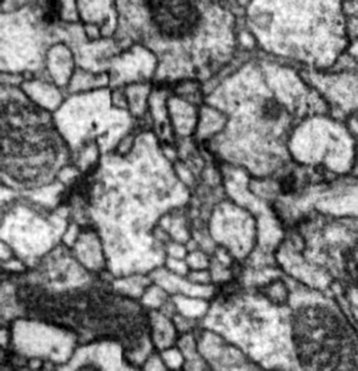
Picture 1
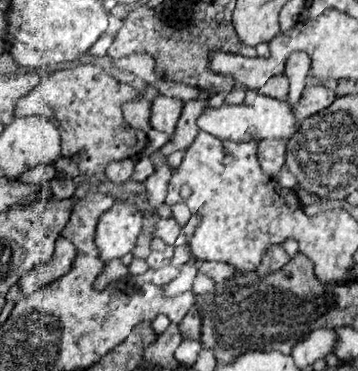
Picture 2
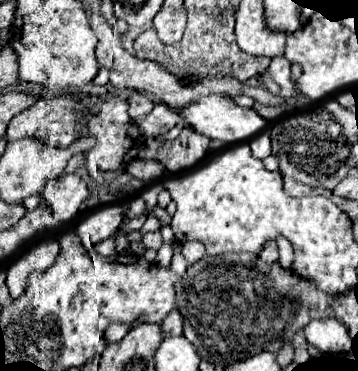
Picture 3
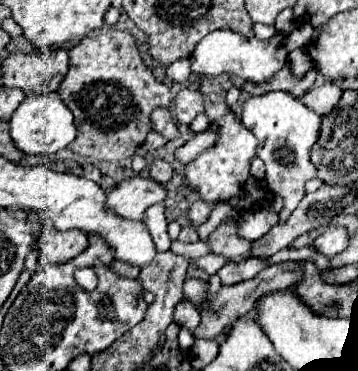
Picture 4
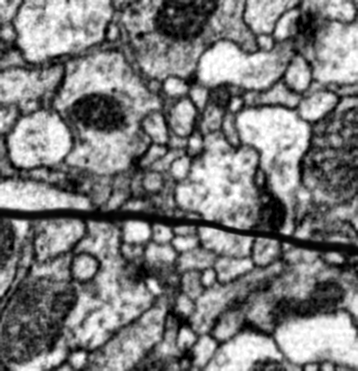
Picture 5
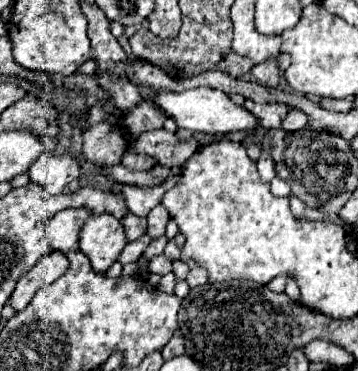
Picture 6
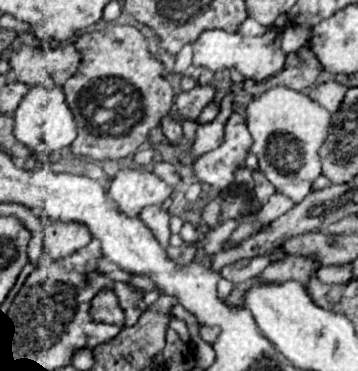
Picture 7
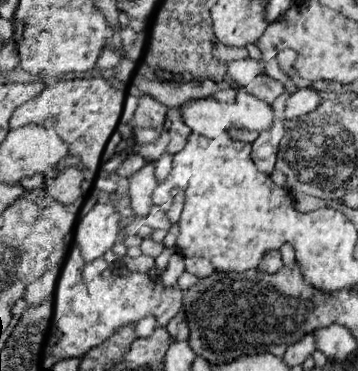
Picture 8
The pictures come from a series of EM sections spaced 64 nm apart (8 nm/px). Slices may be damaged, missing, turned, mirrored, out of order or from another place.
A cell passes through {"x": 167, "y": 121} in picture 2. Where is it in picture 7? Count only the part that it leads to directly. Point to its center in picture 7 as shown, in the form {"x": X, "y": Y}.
{"x": 190, "y": 104}

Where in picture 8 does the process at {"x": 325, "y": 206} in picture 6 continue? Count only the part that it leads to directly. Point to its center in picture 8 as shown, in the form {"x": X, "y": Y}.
{"x": 327, "y": 154}

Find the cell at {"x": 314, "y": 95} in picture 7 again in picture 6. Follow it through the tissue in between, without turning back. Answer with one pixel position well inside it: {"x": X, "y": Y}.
{"x": 294, "y": 121}

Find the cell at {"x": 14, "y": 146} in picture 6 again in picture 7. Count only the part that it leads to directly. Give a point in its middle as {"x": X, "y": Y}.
{"x": 44, "y": 124}

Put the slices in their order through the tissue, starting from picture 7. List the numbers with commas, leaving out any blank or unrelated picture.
7, 4, 5, 1, 2, 8, 3, 6

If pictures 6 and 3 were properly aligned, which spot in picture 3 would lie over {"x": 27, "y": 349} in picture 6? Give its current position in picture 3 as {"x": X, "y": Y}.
{"x": 23, "y": 348}

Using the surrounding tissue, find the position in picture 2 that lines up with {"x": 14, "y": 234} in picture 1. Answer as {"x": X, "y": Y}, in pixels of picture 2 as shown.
{"x": 345, "y": 237}

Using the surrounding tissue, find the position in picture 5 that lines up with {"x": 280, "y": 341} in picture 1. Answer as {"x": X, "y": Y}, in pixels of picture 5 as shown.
{"x": 78, "y": 322}

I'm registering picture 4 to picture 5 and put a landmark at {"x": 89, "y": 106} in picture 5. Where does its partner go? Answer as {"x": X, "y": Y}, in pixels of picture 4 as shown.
{"x": 89, "y": 97}

